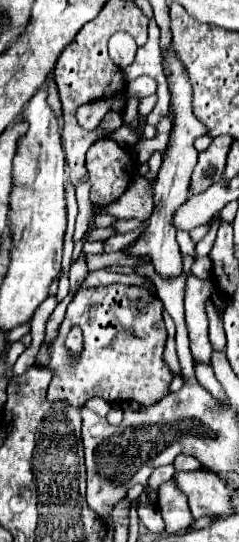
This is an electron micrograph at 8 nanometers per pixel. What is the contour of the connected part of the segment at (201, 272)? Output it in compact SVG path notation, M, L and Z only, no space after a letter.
M209 257L197 258L192 266L192 274L200 279L210 278L212 264Z

